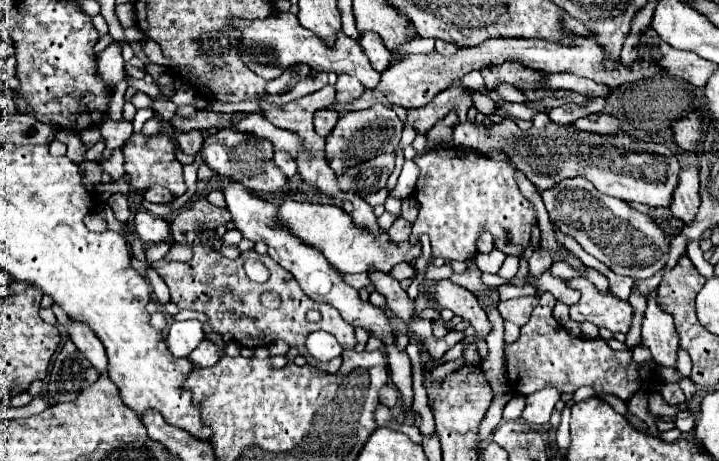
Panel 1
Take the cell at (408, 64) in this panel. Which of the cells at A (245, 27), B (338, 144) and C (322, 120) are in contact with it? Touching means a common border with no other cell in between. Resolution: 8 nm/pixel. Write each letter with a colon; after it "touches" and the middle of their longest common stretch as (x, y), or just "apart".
A: touches (377, 83)
B: touches (366, 108)
C: touches (335, 110)

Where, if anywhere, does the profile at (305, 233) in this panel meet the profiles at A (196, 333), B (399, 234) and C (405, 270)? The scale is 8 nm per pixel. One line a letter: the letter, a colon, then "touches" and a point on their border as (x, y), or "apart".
A: apart
B: touches (393, 241)
C: touches (399, 263)

